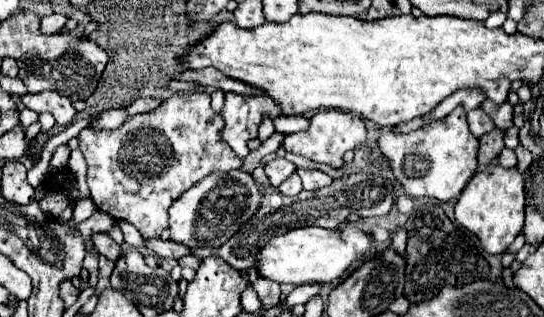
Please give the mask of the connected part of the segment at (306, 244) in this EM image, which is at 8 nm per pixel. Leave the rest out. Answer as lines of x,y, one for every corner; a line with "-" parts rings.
347,224
343,228
325,230
317,226
295,228
283,236
275,236
267,246
257,254
259,264
257,272
263,278
275,280
279,284
301,286
307,282
333,282
343,276
343,272
359,260
371,248
371,236
363,230

